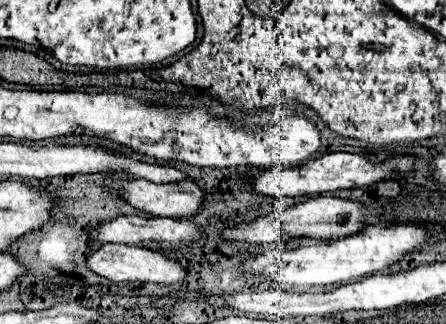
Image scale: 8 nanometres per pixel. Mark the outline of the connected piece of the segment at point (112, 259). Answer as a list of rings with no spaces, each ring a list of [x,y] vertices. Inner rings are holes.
[[[104,243],[98,251],[88,255],[86,267],[92,269],[96,275],[106,277],[110,281],[150,281],[150,283],[176,283],[186,277],[186,269],[180,267],[178,261],[170,261],[162,257],[158,251],[150,251],[138,245],[122,245],[122,243]]]

